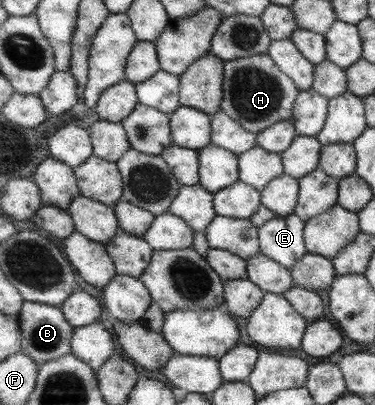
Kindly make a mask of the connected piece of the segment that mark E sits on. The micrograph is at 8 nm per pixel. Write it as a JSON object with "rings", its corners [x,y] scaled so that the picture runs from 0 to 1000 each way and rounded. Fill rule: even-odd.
{"rings":[[[787,526],[744,536],[691,563],[696,625],[781,662],[821,625],[813,602],[813,543]]]}

